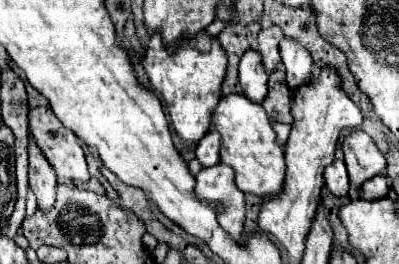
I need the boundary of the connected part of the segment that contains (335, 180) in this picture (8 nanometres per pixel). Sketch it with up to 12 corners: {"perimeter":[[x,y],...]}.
{"perimeter":[[343,160],[325,170],[325,184],[337,198],[347,198],[351,184]]}

